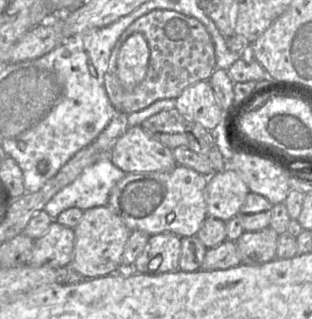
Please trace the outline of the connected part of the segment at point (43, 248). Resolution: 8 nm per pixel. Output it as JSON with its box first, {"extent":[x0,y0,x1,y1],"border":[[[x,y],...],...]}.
{"extent":[28,222,75,268],"border":[[[52,222],[48,231],[34,240],[28,265],[68,268],[74,250],[75,235],[71,228]]]}

